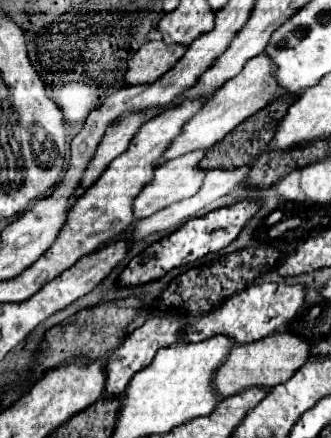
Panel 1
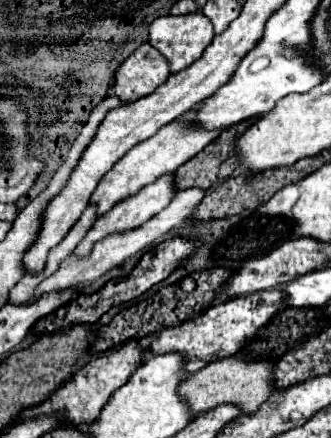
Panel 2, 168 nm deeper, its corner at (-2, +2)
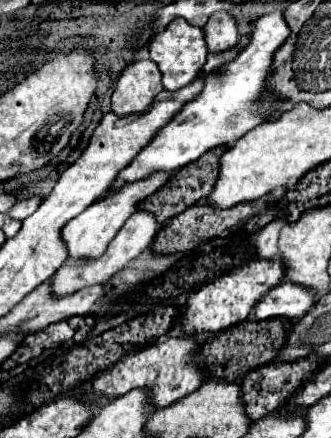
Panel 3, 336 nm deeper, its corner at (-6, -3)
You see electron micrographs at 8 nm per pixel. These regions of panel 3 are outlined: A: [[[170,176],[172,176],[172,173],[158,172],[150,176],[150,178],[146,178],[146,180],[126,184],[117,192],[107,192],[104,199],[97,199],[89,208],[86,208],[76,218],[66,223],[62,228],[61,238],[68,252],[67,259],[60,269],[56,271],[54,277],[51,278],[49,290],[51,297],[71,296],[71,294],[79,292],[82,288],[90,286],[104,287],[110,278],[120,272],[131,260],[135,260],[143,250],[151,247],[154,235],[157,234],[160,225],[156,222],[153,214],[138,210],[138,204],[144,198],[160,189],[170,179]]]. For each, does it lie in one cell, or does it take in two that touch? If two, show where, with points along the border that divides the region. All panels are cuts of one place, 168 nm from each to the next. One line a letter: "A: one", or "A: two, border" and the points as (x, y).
A: two, border (137, 210), (119, 228), (100, 257), (87, 260), (67, 259)

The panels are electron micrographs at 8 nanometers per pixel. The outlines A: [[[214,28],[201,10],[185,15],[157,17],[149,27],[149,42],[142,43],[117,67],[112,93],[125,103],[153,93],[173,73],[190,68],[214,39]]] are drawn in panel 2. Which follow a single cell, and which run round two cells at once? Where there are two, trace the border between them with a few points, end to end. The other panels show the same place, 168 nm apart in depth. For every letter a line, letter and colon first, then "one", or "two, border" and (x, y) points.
A: two, border (149, 41), (168, 61), (171, 73)

